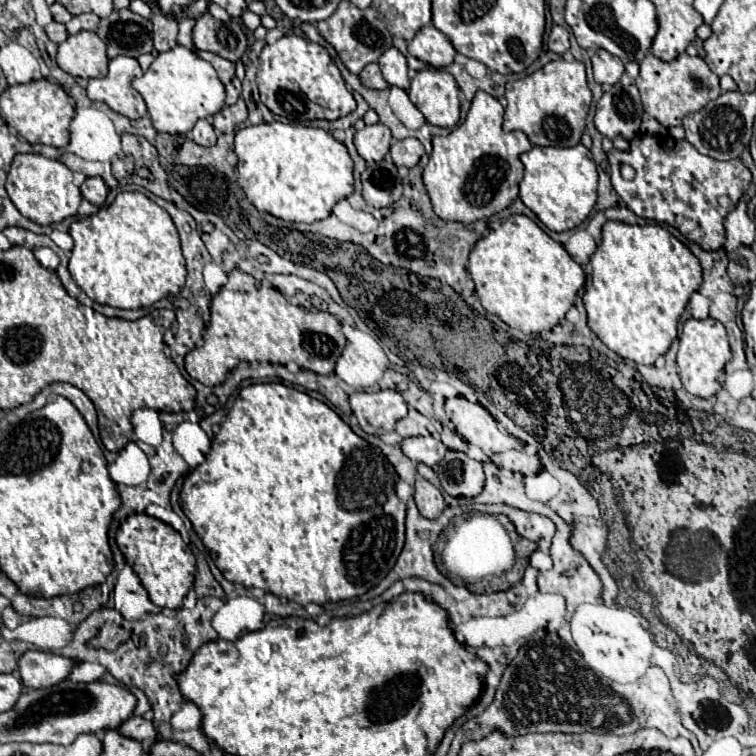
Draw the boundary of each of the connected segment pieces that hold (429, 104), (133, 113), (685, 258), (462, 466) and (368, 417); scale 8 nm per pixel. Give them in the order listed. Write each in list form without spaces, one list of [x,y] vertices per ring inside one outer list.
[[[420,70],[412,78],[408,96],[412,104],[434,126],[452,128],[460,120],[460,88],[446,70]]]
[[[120,56],[110,60],[108,74],[104,78],[92,78],[88,82],[88,98],[94,102],[104,102],[114,112],[126,118],[146,116],[144,98],[132,88],[132,80],[142,76],[142,68],[134,58]]]
[[[606,222],[602,228],[602,244],[590,258],[590,266],[592,286],[586,288],[582,296],[590,330],[618,356],[636,364],[652,366],[658,356],[668,352],[678,332],[678,320],[692,292],[700,288],[702,268],[698,258],[676,236],[660,226],[630,226],[624,222]]]
[[[448,450],[442,462],[436,466],[442,488],[450,496],[474,498],[484,488],[482,464],[468,458],[464,452]]]
[[[380,390],[380,392],[354,392],[350,396],[352,414],[358,418],[360,428],[366,434],[380,436],[384,432],[392,432],[396,422],[402,420],[408,412],[408,406],[396,390]]]

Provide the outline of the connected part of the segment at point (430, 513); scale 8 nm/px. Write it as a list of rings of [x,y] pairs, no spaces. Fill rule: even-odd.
[[[422,476],[416,478],[414,500],[424,518],[438,518],[440,512],[446,508],[442,492],[436,486],[432,486],[428,480],[424,480]]]

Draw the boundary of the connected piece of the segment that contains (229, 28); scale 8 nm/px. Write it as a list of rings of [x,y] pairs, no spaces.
[[[204,12],[200,18],[196,18],[192,38],[198,50],[214,52],[232,62],[238,62],[248,46],[246,34],[236,20],[222,22],[216,20],[210,12]]]

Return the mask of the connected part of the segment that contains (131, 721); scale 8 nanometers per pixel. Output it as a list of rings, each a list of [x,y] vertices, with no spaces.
[[[130,716],[126,718],[118,728],[118,732],[122,732],[126,738],[138,740],[138,742],[154,742],[156,740],[156,730],[152,726],[150,720],[144,720],[140,716]]]

